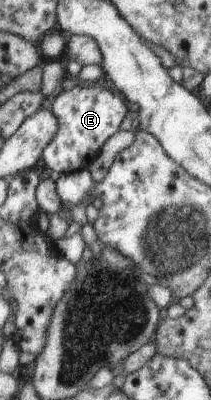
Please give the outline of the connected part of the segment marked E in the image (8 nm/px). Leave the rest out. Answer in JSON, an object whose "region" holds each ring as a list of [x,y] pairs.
{"region":[[[73,82],[55,98],[53,115],[57,117],[59,129],[42,153],[46,168],[57,173],[73,173],[89,168],[97,158],[101,147],[111,135],[119,131],[121,121],[129,115],[129,104],[124,98],[101,87],[81,87]]]}

